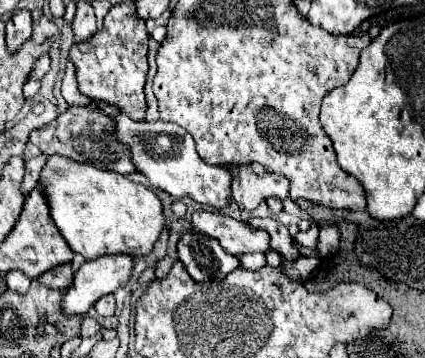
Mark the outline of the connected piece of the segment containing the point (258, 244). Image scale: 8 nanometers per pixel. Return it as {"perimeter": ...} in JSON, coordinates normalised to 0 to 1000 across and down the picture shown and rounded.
{"perimeter":[[[471,584],[452,595],[452,634],[466,651],[494,656],[522,679],[522,696],[541,712],[635,696],[635,651],[621,640],[593,640],[541,601]]]}

